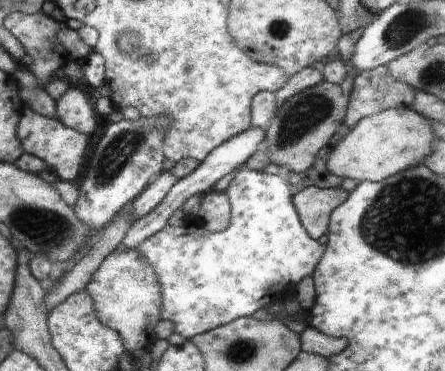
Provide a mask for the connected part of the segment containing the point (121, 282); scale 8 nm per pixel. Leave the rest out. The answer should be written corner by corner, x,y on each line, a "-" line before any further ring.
121,244
114,249
98,267
93,279
85,287
95,303
96,315
123,339
124,347
135,355
139,350
148,350
157,340
154,329
159,321
164,295
160,289
160,279
148,265
138,249
124,249

